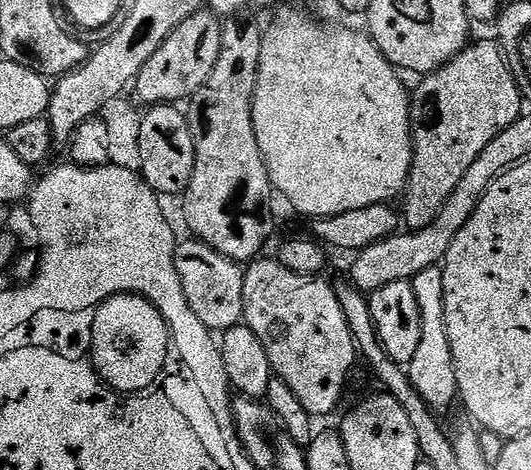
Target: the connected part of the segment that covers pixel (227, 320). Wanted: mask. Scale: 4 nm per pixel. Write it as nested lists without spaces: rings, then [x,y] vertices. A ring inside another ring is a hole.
[[[189,237],[186,243],[185,240],[178,242],[175,249],[175,269],[183,281],[183,293],[187,297],[187,305],[191,305],[195,317],[199,317],[199,321],[203,321],[203,325],[208,327],[210,331],[224,333],[227,329],[238,326],[244,320],[243,281],[245,273],[242,264],[223,257],[223,253],[211,249],[211,245],[201,242],[200,239]]]

